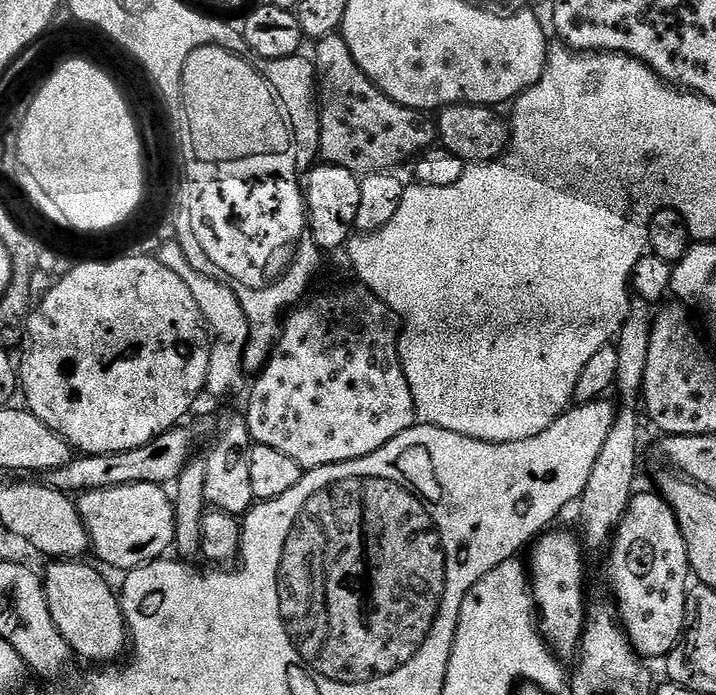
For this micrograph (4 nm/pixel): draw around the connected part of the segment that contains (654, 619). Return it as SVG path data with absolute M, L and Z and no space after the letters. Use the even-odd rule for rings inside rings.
M637 491L633 495L607 556L608 580L616 595L618 616L633 648L644 658L667 657L667 652L675 644L677 647L684 635L690 569L682 530L668 511L668 504L655 491Z

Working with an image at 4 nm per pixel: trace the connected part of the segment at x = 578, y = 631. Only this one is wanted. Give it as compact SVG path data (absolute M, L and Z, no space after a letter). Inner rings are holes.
M548 530L531 545L530 595L538 613L541 636L548 641L557 657L575 657L586 623L584 604L584 556L586 549L575 531L556 532Z

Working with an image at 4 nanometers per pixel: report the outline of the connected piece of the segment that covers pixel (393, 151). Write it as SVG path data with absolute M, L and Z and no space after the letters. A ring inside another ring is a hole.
M333 34L315 41L316 79L318 81L318 103L320 105L320 155L325 164L342 166L363 178L375 172L392 172L399 164L415 161L437 143L435 127L420 121L421 113L414 108L404 108L394 102L354 62L350 46L346 46L343 35Z

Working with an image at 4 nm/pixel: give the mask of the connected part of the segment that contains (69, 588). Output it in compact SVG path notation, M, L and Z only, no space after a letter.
M60 560L49 563L52 565L42 572L44 597L54 626L58 626L62 638L72 648L73 653L84 660L97 660L100 663L97 665L104 666L109 662L119 661L125 655L124 615L117 593L114 588L112 592L111 586L104 581L103 574L99 572L101 569L80 563L84 562Z

